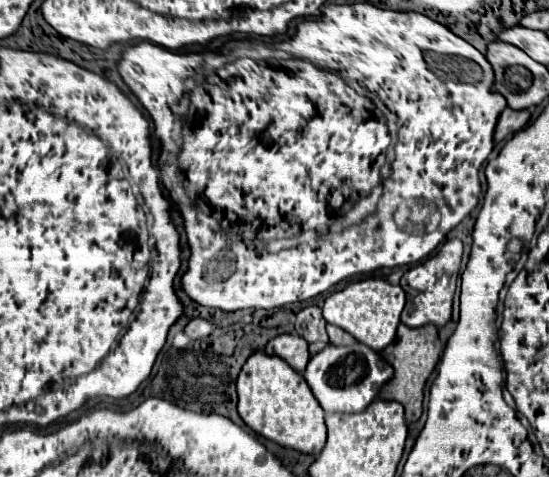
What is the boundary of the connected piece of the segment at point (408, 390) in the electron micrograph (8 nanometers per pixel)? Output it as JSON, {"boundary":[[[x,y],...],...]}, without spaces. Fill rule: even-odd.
{"boundary":[[[400,323],[394,343],[390,343],[386,349],[382,349],[380,355],[394,367],[394,379],[390,379],[390,383],[386,383],[386,387],[382,387],[378,397],[402,403],[406,409],[406,421],[408,423],[418,421],[422,415],[422,395],[424,395],[426,379],[430,377],[430,373],[434,371],[434,367],[442,355],[442,343],[438,339],[438,329],[434,325],[412,329],[412,327],[406,327]]]}

